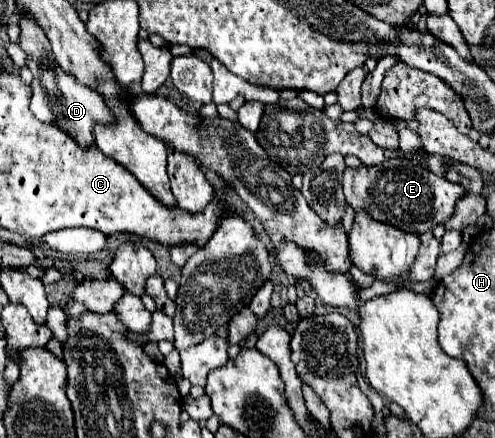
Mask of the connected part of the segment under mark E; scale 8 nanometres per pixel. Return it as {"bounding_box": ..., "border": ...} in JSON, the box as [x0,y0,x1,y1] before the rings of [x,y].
{"bounding_box":[342,158,466,236],"border":[[[388,158],[376,166],[346,168],[342,184],[346,202],[354,210],[364,210],[378,222],[402,228],[404,232],[414,232],[418,236],[432,230],[436,224],[446,222],[448,216],[452,216],[454,202],[466,194],[462,186],[456,186],[442,176],[434,176],[404,158]]]}

